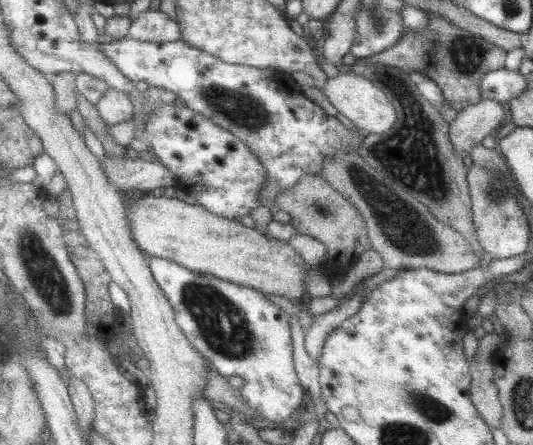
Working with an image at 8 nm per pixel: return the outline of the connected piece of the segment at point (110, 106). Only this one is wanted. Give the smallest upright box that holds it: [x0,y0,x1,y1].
[95,87,137,125]

